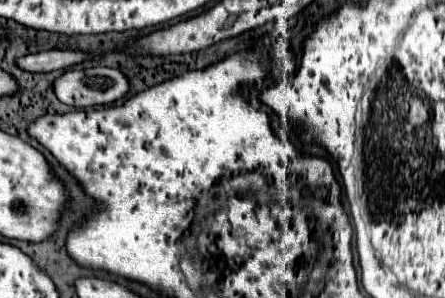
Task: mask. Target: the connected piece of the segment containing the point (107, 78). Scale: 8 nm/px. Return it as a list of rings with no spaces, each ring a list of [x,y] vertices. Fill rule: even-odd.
[[[75,68],[67,70],[55,82],[55,94],[61,102],[75,108],[107,106],[129,92],[129,78],[115,68]]]

